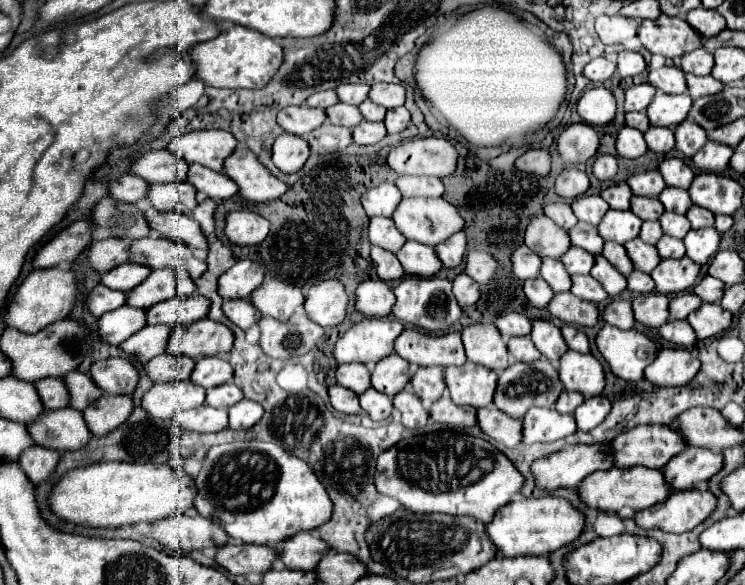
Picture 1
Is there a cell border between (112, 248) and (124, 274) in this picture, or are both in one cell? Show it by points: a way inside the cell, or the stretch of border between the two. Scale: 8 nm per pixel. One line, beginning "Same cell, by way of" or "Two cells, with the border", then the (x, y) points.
Two cells, with the border (101, 275), (104, 275), (106, 272), (112, 270), (112, 268), (116, 268), (116, 266), (119, 266), (120, 264), (125, 264), (129, 261)

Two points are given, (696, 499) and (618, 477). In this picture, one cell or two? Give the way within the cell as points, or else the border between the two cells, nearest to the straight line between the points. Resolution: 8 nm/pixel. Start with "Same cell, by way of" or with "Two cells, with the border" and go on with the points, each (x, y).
Two cells, with the border (635, 513), (651, 508), (661, 501), (666, 501), (673, 490)

